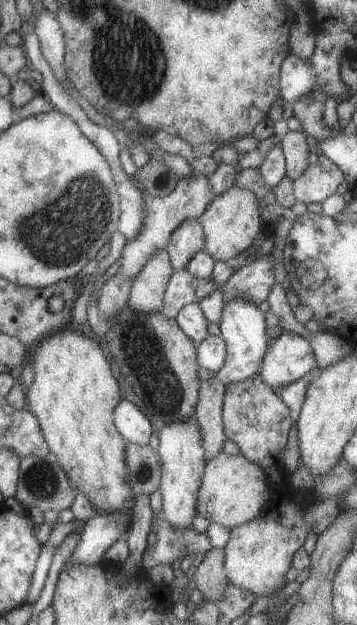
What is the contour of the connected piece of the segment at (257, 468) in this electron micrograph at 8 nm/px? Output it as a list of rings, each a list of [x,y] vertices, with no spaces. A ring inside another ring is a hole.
[[[222,451],[206,463],[196,498],[196,514],[210,523],[217,522],[228,528],[241,527],[267,508],[270,489],[271,484],[260,464],[254,464],[242,455],[230,456]]]

